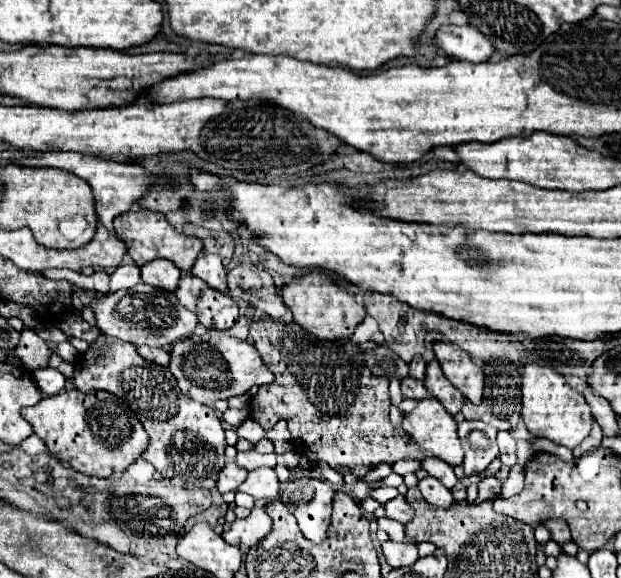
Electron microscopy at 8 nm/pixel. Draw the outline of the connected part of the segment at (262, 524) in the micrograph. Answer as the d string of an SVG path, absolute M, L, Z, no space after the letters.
M254 506L250 516L244 520L234 520L230 530L226 530L222 538L232 546L242 548L242 552L248 552L250 548L258 546L268 536L270 530L272 530L272 518L266 514L264 508Z

